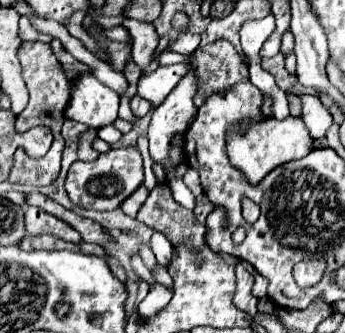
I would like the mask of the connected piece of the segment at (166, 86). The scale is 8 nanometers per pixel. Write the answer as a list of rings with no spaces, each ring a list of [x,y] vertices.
[[[187,63],[160,66],[155,71],[142,75],[137,83],[137,93],[157,108],[167,99],[173,87],[187,75]]]

